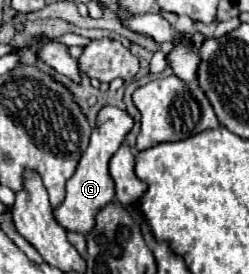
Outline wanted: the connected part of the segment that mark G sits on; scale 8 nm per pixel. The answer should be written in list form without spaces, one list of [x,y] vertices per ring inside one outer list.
[[[105,105],[99,115],[97,115],[97,125],[91,133],[91,141],[87,151],[83,153],[75,175],[67,181],[67,197],[65,201],[53,211],[57,223],[61,227],[65,227],[67,231],[79,231],[79,233],[87,233],[93,229],[95,225],[95,215],[115,197],[115,187],[113,187],[113,179],[109,175],[109,159],[111,155],[115,155],[115,151],[123,145],[127,133],[133,127],[133,117],[119,107],[113,105]]]

